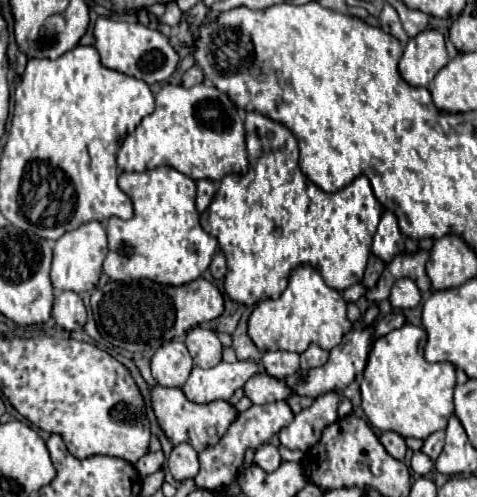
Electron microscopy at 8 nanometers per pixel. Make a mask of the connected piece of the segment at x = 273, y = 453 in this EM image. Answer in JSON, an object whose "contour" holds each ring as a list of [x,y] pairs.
{"contour":[[[272,444],[260,446],[254,454],[254,464],[260,466],[262,470],[266,470],[266,472],[274,472],[280,466],[280,462],[282,462],[282,458],[278,454],[278,448],[272,446]]]}

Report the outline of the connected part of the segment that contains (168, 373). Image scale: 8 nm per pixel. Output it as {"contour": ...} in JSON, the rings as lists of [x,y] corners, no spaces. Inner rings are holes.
{"contour":[[[172,340],[156,350],[152,356],[152,376],[160,386],[182,388],[188,380],[194,364],[188,348],[180,340]]]}

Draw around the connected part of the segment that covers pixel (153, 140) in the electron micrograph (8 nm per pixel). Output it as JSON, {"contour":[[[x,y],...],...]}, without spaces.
{"contour":[[[172,84],[164,86],[156,94],[154,112],[144,116],[144,120],[136,126],[132,134],[126,136],[118,150],[118,168],[124,172],[146,172],[158,166],[172,166],[192,180],[212,182],[218,182],[232,172],[244,172],[244,168],[248,168],[248,156],[244,148],[244,116],[240,116],[240,110],[224,92],[210,84],[196,84],[192,88]]]}

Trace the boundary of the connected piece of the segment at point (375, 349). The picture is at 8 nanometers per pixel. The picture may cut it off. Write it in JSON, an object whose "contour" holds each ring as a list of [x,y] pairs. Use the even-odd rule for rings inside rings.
{"contour":[[[404,324],[388,336],[380,336],[372,344],[364,378],[360,384],[362,410],[368,414],[372,426],[392,430],[404,438],[414,436],[426,440],[432,432],[444,430],[454,412],[452,394],[456,386],[454,366],[450,362],[430,364],[424,360],[423,349],[427,343],[424,328]]]}

